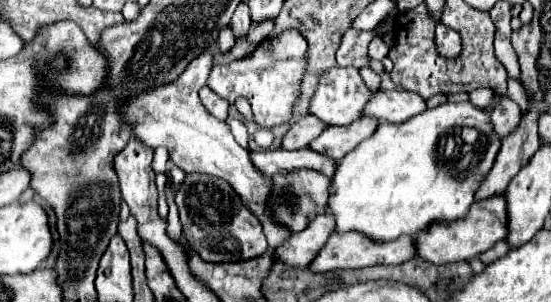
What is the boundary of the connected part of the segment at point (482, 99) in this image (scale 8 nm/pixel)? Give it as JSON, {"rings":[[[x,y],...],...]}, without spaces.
{"rings":[[[476,89],[470,93],[470,101],[480,107],[480,109],[486,109],[492,105],[492,99],[494,99],[494,91],[490,89]]]}

